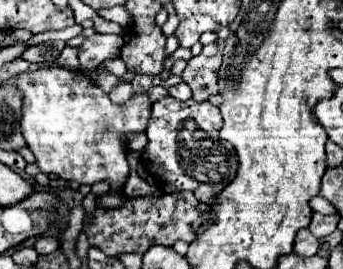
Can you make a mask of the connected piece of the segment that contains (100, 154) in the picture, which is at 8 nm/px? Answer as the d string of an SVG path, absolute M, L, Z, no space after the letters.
M40 68L36 72L18 74L18 88L24 94L24 106L21 108L20 130L26 146L36 156L36 164L44 174L56 174L62 180L76 180L78 184L94 184L100 180L110 180L112 190L124 186L128 178L128 162L126 162L126 146L120 140L126 134L140 134L146 130L150 120L148 94L132 96L124 106L110 104L108 94L102 92L98 84L90 80L88 74L80 70L66 68Z

